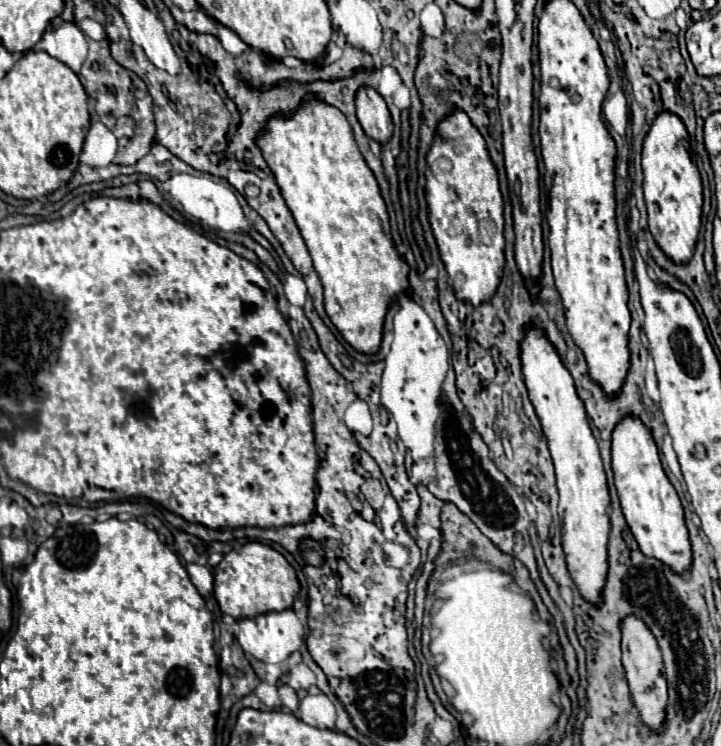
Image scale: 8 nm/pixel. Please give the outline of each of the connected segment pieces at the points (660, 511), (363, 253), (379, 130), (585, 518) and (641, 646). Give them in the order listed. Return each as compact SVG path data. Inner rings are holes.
M627 414L617 422L611 434L611 468L621 502L623 516L645 556L657 558L675 572L687 572L691 566L691 544L683 520L681 500L663 472L659 450L641 418Z
M309 98L291 118L271 118L257 144L305 238L323 282L325 310L341 336L361 354L375 354L393 300L411 290L409 266L395 250L377 180L355 144L347 118Z
M363 86L359 88L355 102L357 102L357 118L365 134L379 144L387 144L393 136L393 122L381 94L373 88Z
M529 322L529 328L531 330L527 330L525 338L521 340L521 366L529 400L537 412L555 464L559 488L559 518L567 566L583 598L599 604L601 588L607 574L609 536L609 490L605 470L601 464L597 440L585 414L585 404L577 394L571 372L561 362L557 348L549 342L549 338L545 338L545 332L533 328L533 322Z
M629 614L621 620L621 650L631 696L639 710L639 716L653 730L659 730L665 720L665 704L667 704L667 682L665 682L661 648L657 646L657 638L649 630L649 626L635 614Z

